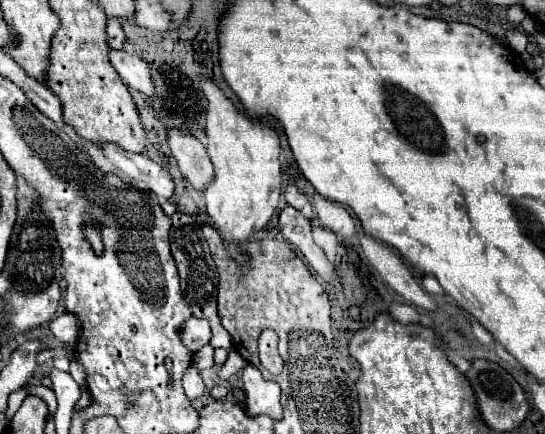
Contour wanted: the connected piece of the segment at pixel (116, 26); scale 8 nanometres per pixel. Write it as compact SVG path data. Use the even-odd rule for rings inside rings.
M108 19L106 33L108 33L108 47L112 47L112 49L122 49L124 29L122 29L122 25L120 25L118 19Z

